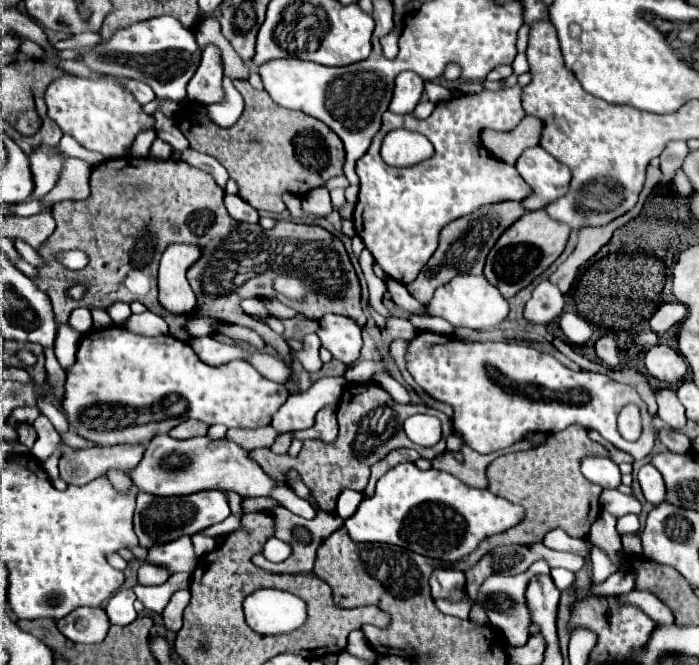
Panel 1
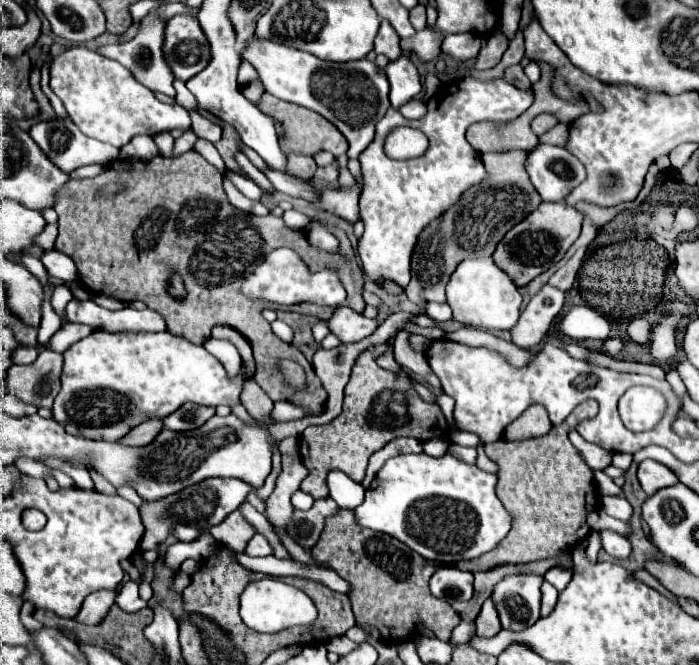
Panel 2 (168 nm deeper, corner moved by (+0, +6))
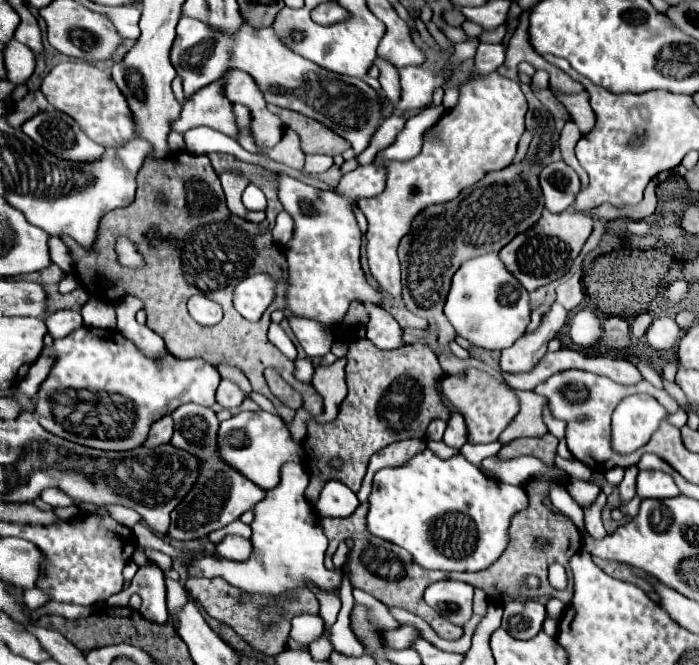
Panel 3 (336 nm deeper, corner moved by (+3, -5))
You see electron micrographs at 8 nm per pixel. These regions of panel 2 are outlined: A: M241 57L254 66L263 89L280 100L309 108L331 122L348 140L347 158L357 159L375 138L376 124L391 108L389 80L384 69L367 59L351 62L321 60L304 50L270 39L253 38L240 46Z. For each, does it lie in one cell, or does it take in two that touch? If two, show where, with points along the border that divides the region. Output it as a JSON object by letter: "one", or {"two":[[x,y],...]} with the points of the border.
{"A":"one"}

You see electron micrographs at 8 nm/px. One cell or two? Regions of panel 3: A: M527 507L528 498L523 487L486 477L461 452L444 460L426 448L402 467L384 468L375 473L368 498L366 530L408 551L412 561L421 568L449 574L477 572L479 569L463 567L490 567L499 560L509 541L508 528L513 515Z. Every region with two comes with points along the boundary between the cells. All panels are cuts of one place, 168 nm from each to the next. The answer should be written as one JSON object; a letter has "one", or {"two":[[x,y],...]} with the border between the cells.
{"A":"one"}

